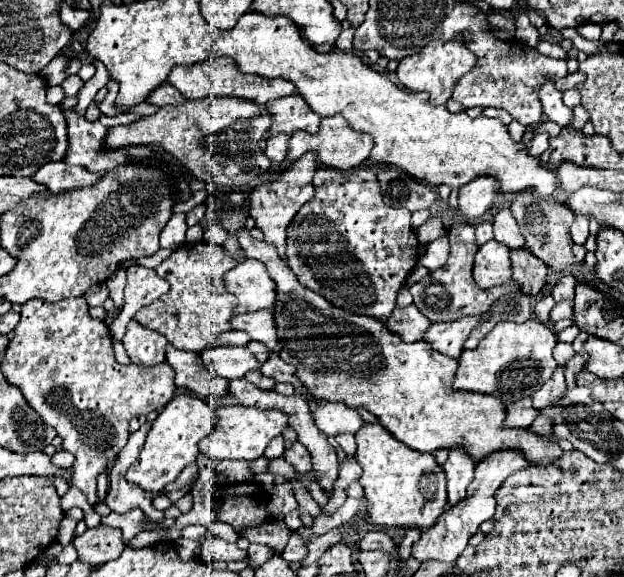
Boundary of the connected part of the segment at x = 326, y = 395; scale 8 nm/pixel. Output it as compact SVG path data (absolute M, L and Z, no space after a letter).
M245 225L239 229L237 237L245 255L265 263L277 285L275 321L283 347L279 357L297 367L295 375L317 399L339 401L351 409L367 409L395 439L419 453L461 447L479 463L495 451L515 449L521 451L531 465L551 465L563 455L555 439L535 435L529 429L505 429L503 421L507 409L497 397L453 391L455 359L433 351L425 341L403 343L395 333L387 331L385 323L373 317L351 315L333 307L321 295L305 289L289 265L277 257L277 249L253 239Z

